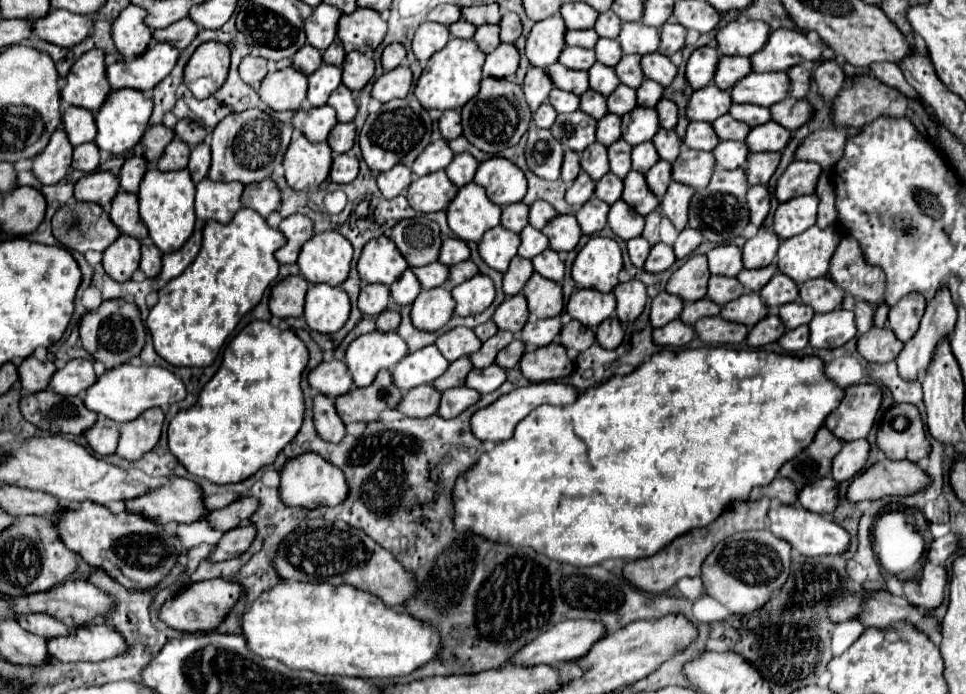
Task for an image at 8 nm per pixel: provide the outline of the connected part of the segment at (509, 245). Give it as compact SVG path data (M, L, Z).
M497 225L489 231L485 231L483 239L479 241L479 257L495 271L505 273L509 267L509 261L517 255L519 235Z

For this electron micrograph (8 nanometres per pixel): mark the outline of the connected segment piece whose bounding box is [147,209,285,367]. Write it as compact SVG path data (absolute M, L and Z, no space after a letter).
M239 209L229 223L207 221L203 227L203 243L197 259L173 281L159 291L157 305L149 311L147 329L159 357L177 367L207 367L215 361L221 345L233 333L239 319L251 311L263 297L265 289L279 273L279 263L273 253L285 245L281 231L271 229L265 219L253 209Z

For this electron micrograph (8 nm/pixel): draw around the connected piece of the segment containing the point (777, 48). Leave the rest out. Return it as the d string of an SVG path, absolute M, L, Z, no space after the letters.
M775 29L769 33L763 49L753 53L751 69L753 71L783 71L789 65L797 65L803 61L817 61L825 51L825 43L815 43L811 47L807 35L795 29Z

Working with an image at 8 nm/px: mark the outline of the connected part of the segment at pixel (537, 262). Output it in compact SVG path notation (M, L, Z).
M545 249L543 253L539 253L537 257L533 257L531 259L531 263L533 263L533 269L539 273L539 275L543 275L545 279L551 279L551 281L561 281L563 279L563 275L565 275L565 265L563 265L563 261L559 259L559 255L555 253L555 251L551 251L551 249Z

